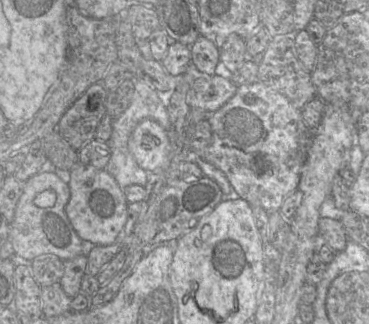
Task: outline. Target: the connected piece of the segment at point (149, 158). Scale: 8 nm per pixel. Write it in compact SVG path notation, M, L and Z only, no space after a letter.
M145 119L133 130L129 150L137 164L151 173L166 164L170 151L168 133L157 121Z

